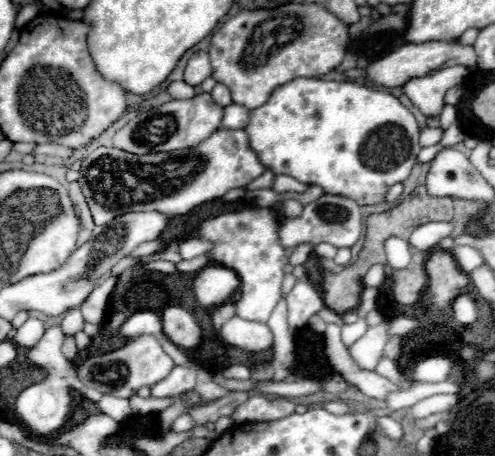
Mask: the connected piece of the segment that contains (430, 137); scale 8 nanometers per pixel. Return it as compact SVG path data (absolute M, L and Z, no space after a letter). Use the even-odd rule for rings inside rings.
M424 127L424 129L420 131L420 145L422 145L422 147L436 145L436 143L440 143L440 139L442 139L442 129Z

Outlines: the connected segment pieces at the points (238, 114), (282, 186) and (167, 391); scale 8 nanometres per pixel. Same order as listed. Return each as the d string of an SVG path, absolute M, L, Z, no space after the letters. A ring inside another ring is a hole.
M232 103L226 107L222 117L222 127L226 129L240 129L248 123L248 109L240 107L238 103Z
M278 177L276 179L276 185L274 185L278 191L294 191L294 193L304 193L308 191L308 185L296 181L296 179L290 179L290 177Z
M176 365L166 379L152 385L152 397L176 397L184 391L194 389L196 385L196 369Z

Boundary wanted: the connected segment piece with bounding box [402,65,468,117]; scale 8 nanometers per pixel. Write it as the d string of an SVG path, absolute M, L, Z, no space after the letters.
M462 65L456 67L446 67L440 71L434 71L430 75L424 77L416 77L410 79L408 83L404 83L404 93L408 95L408 99L426 115L440 115L440 111L444 109L444 93L462 83L464 77L468 75L468 69Z

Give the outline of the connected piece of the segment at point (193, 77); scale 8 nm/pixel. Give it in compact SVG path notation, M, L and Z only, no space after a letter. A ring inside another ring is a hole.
M198 51L188 59L188 65L184 69L184 81L188 85L200 85L206 77L212 75L212 65L206 51Z

